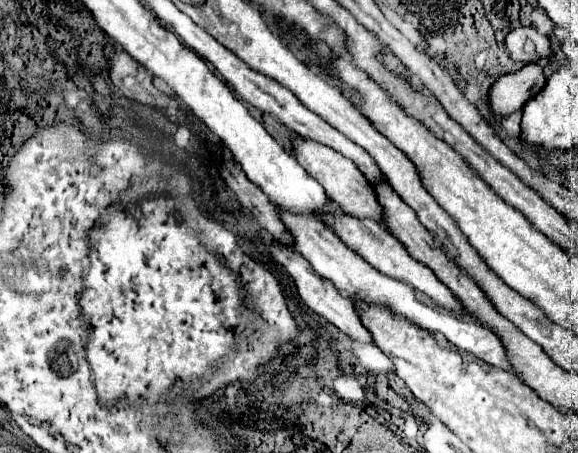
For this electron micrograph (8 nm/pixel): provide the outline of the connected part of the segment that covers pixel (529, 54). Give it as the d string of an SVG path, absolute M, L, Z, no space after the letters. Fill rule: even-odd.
M517 27L507 35L507 53L513 61L531 63L551 57L551 43L533 27Z

